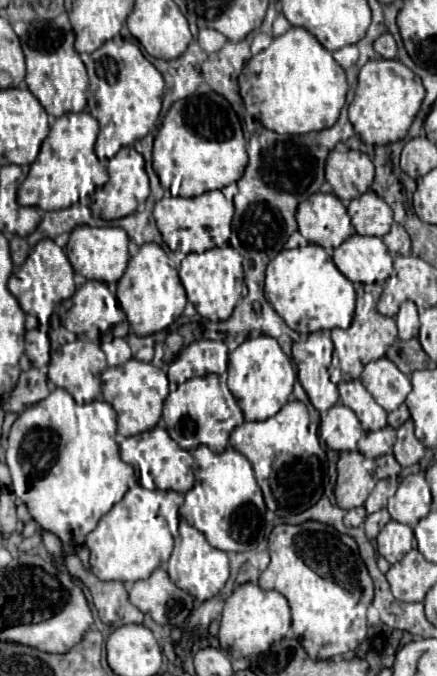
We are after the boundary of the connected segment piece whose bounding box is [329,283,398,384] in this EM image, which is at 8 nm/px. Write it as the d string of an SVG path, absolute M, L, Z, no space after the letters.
M356 283L354 287L358 293L358 301L356 301L356 315L354 315L352 325L348 329L332 329L334 351L329 371L335 369L330 377L335 384L341 380L339 379L340 369L342 370L342 379L360 379L364 365L384 357L388 347L396 341L396 333L398 333L396 321L390 317L384 317L376 311L380 289L374 289L372 285L364 285L364 283Z

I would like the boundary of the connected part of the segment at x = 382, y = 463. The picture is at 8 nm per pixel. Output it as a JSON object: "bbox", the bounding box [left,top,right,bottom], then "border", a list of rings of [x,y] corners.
{"bbox":[376,453,402,479],"border":[[[386,453],[382,457],[376,459],[376,477],[378,479],[384,479],[384,477],[398,477],[398,473],[402,471],[400,463],[394,459],[392,453]]]}

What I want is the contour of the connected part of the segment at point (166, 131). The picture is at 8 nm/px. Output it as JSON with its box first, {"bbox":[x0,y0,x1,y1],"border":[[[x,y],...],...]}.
{"bbox":[152,85,248,197],"border":[[[200,85],[194,95],[176,101],[155,136],[152,165],[172,196],[196,197],[236,183],[248,165],[248,155],[240,119],[232,105],[208,85]]]}

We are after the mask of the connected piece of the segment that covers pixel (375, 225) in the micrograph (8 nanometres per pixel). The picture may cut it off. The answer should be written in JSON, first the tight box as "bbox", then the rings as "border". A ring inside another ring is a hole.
{"bbox":[348,191,392,237],"border":[[[368,191],[348,205],[348,213],[356,233],[384,237],[392,225],[392,209],[374,191]]]}

